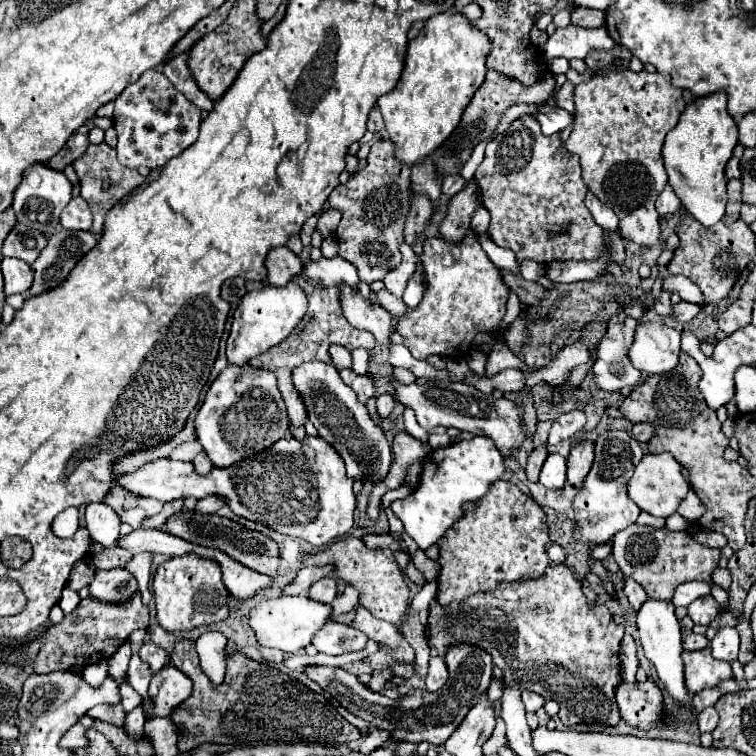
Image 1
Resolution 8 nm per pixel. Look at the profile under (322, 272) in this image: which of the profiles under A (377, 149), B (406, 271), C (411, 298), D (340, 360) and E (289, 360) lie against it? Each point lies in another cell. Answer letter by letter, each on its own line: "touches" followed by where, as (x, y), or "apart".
A: touches (352, 264)
B: apart
C: apart
D: apart
E: touches (331, 287)

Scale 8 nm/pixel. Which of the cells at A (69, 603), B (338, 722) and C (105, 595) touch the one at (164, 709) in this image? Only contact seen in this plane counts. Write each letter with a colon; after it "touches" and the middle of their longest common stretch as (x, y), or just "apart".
A: apart
B: touches (188, 678)
C: apart

